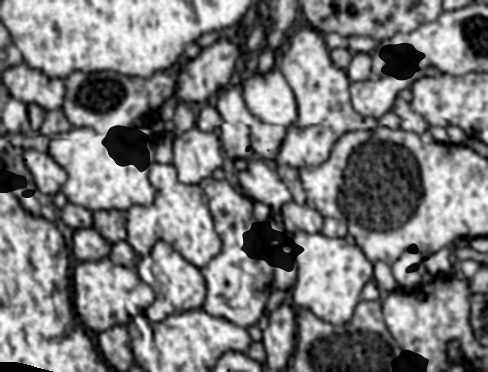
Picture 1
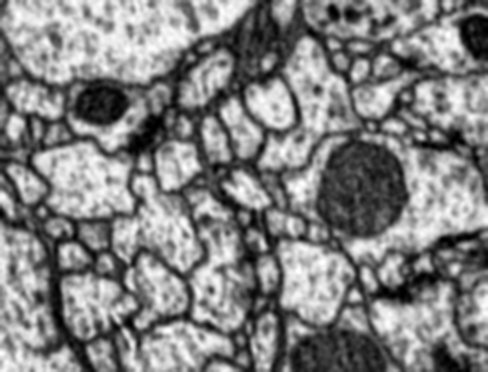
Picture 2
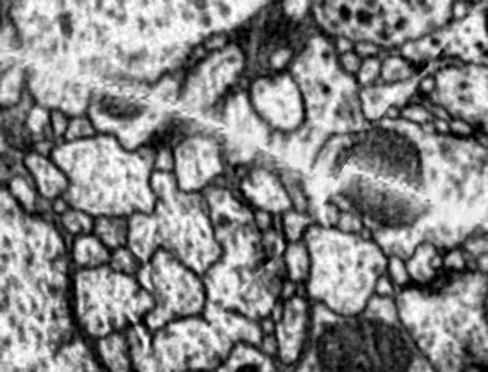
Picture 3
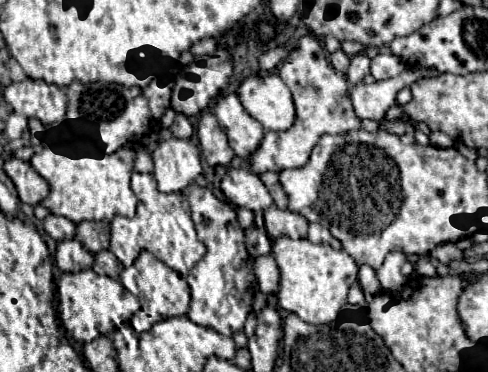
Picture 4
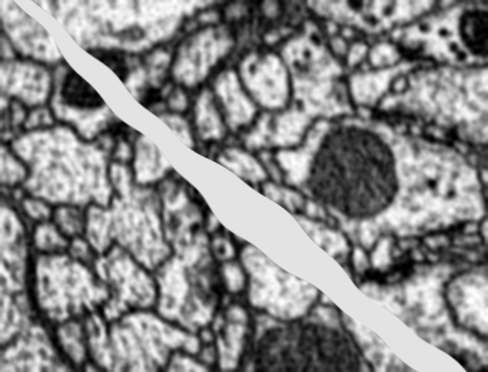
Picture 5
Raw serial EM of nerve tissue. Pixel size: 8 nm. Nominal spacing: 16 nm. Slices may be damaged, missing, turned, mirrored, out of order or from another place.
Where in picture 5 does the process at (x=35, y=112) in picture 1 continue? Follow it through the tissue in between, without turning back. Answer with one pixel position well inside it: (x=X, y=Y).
(x=19, y=114)

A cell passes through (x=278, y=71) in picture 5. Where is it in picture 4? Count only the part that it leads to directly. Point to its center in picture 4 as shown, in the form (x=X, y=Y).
(x=267, y=99)

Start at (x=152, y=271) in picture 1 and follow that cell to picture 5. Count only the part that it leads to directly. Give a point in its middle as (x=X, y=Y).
(x=133, y=287)

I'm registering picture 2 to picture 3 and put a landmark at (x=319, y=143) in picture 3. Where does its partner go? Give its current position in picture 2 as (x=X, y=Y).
(x=312, y=142)

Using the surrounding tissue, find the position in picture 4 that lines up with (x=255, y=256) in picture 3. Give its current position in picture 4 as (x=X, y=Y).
(x=238, y=254)

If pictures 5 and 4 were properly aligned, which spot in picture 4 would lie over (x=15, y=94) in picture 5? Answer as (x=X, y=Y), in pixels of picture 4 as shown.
(x=31, y=113)

